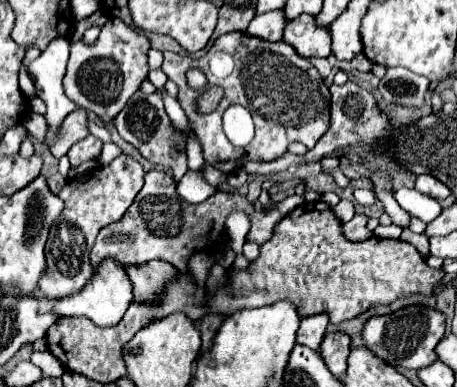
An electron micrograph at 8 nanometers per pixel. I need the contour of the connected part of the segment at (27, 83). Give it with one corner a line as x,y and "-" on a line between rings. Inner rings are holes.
23,63
21,64
20,70
19,70
19,86
22,93
27,98
32,98
34,96
35,87
34,87
34,84
32,83
32,80
29,78

